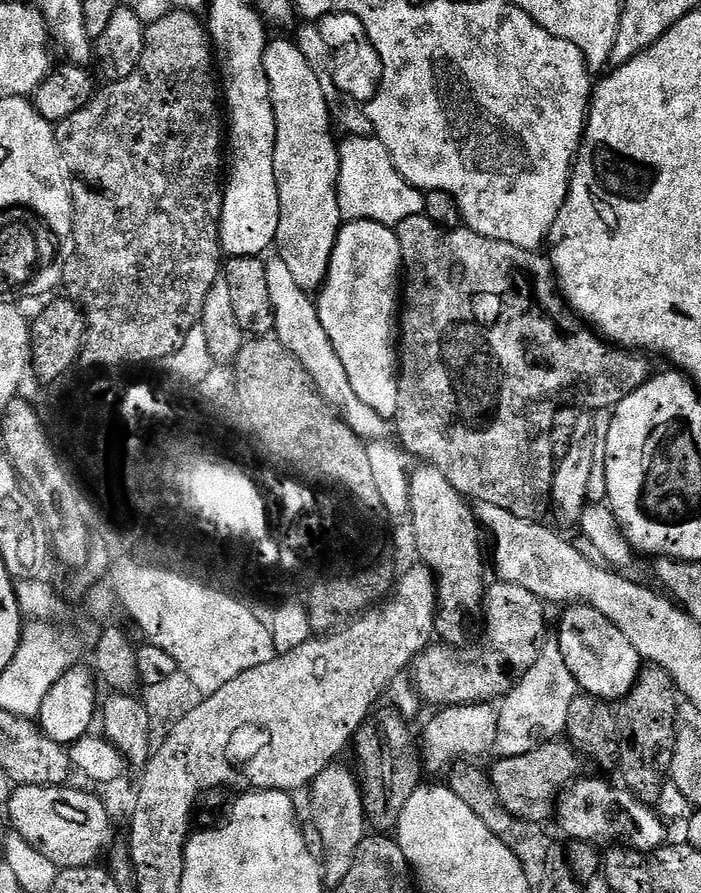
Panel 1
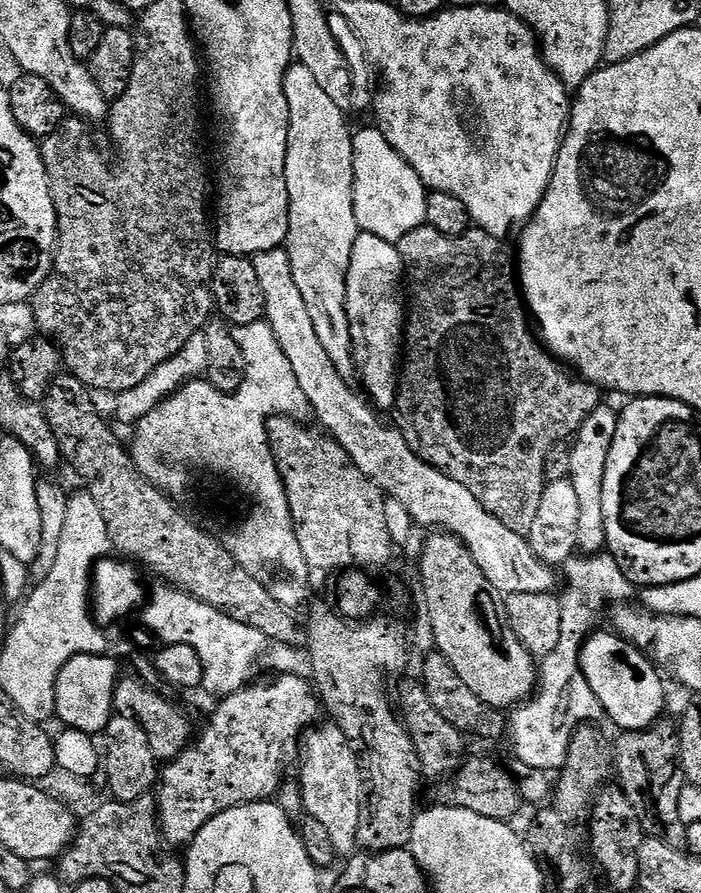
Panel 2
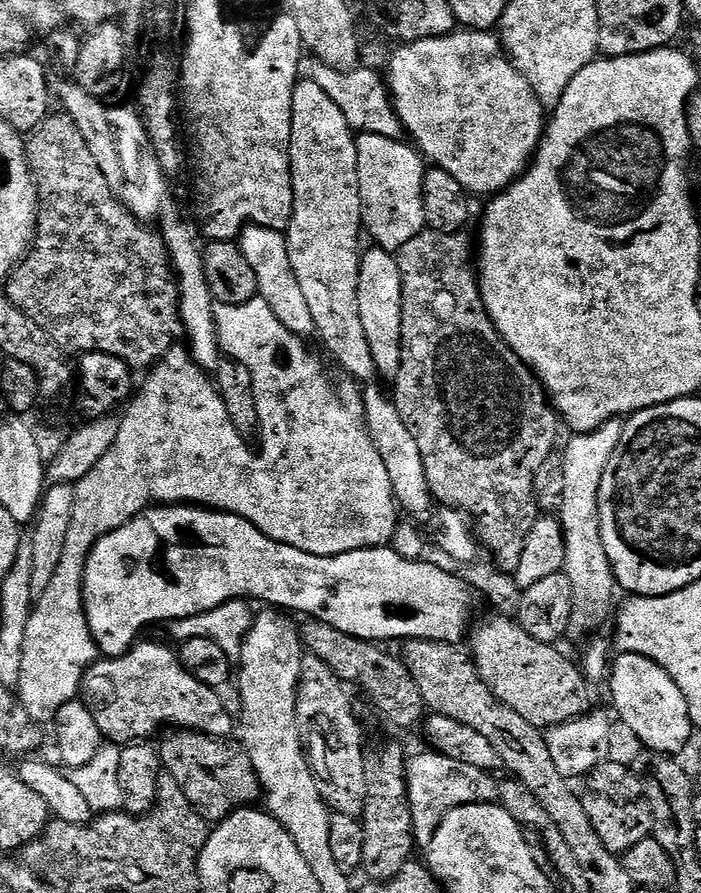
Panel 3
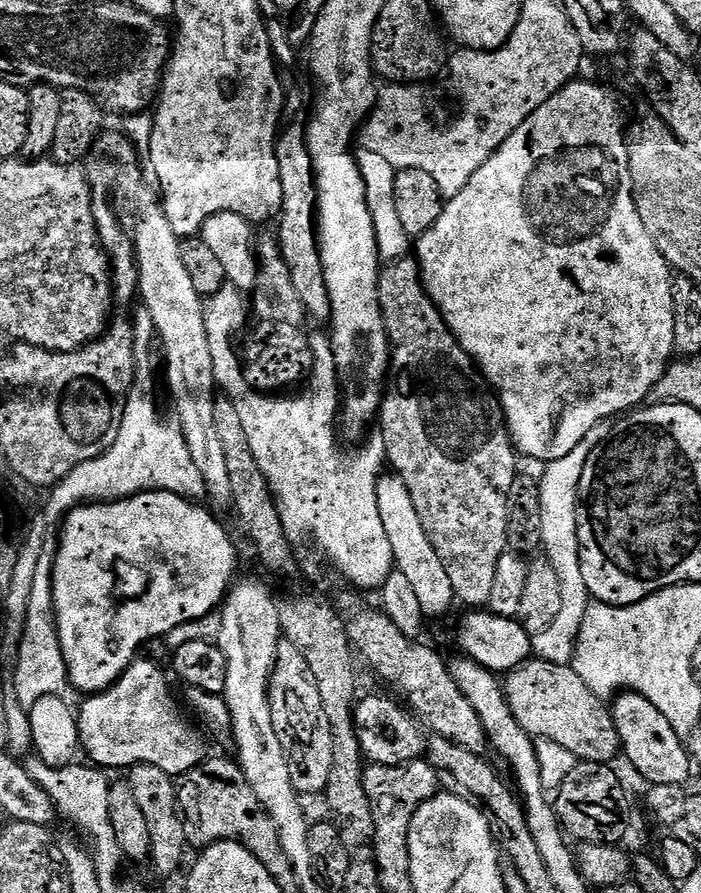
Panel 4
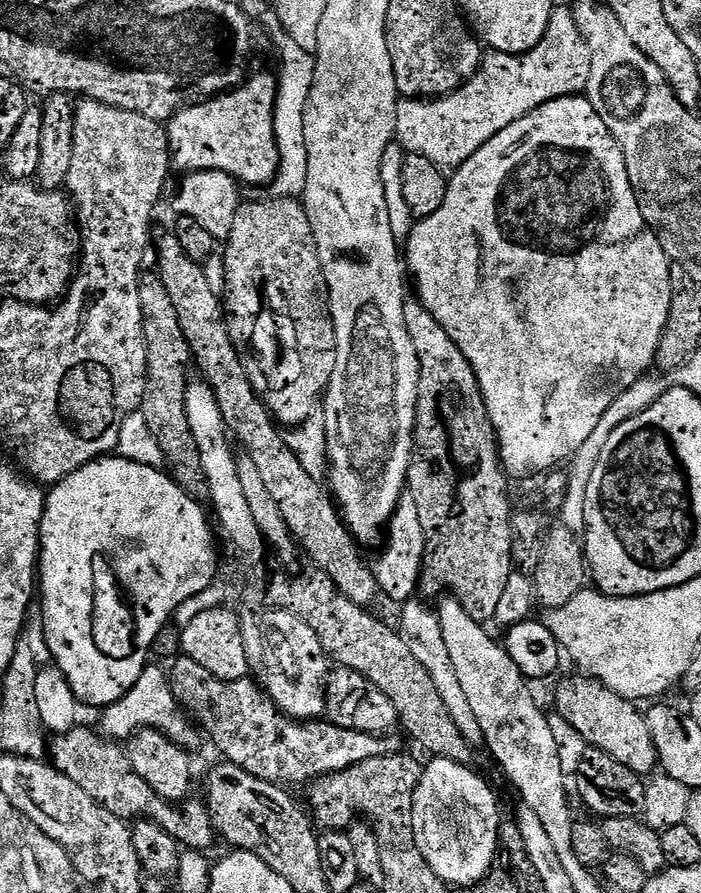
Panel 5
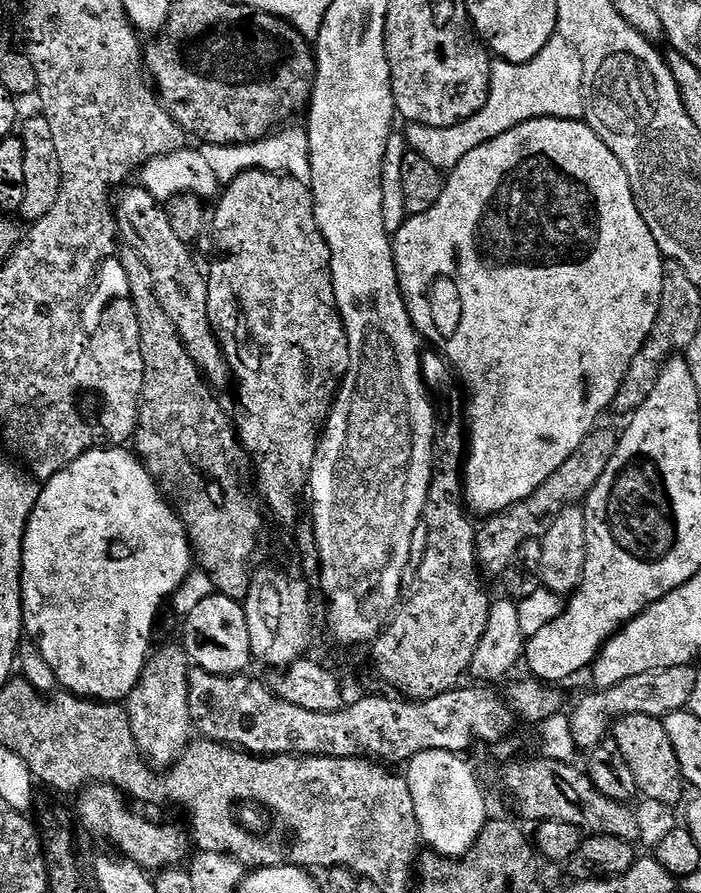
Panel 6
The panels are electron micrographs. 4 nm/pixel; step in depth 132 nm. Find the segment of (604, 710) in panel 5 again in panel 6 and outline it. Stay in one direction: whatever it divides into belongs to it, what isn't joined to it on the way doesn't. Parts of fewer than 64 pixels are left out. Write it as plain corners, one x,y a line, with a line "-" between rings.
646,714
623,716
614,725
614,739
626,762
630,762
630,770
634,770
636,786
643,799
666,802
673,806
679,805
680,799
685,799
684,774
680,769
678,754
674,752
674,742
670,742
670,734
666,734
666,726
661,717

